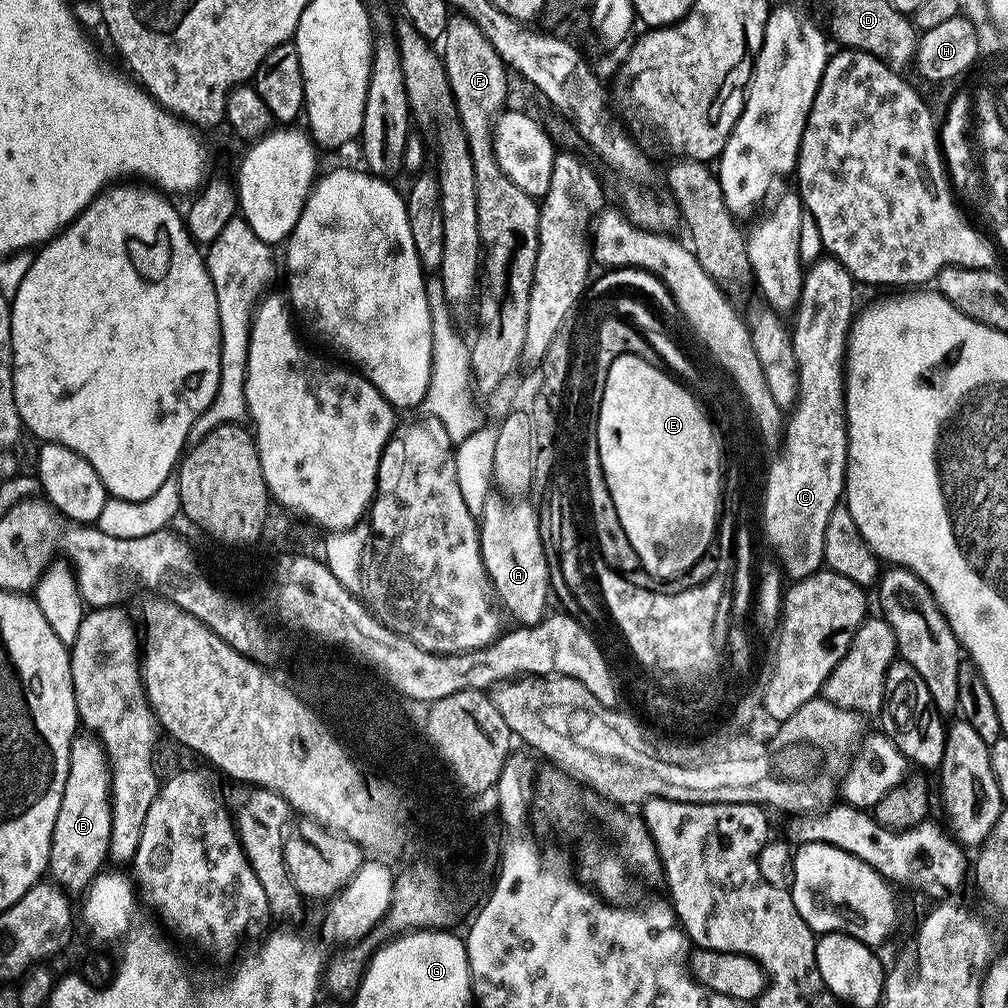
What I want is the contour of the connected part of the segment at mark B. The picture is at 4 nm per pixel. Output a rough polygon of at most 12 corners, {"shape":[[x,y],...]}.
{"shape":[[72,738],[48,872],[87,892],[109,859],[112,772]]}

